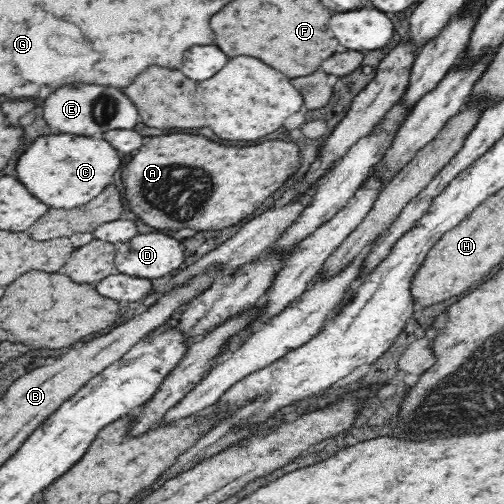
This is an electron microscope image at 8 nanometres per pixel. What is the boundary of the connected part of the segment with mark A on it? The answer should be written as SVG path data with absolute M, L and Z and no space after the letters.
M166 134L156 136L144 144L122 170L122 183L125 188L126 202L146 226L158 231L172 233L180 228L220 230L238 224L246 216L254 214L264 200L268 200L293 174L298 172L300 163L299 150L292 142L270 140L260 146L250 148L226 148L216 142L210 142L202 136L190 134Z

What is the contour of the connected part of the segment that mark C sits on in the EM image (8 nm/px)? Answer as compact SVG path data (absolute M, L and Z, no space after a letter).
M50 134L38 136L30 144L30 148L20 154L16 162L16 178L48 208L72 210L88 204L113 184L112 178L120 170L120 166L122 164L118 152L104 140L70 134Z

